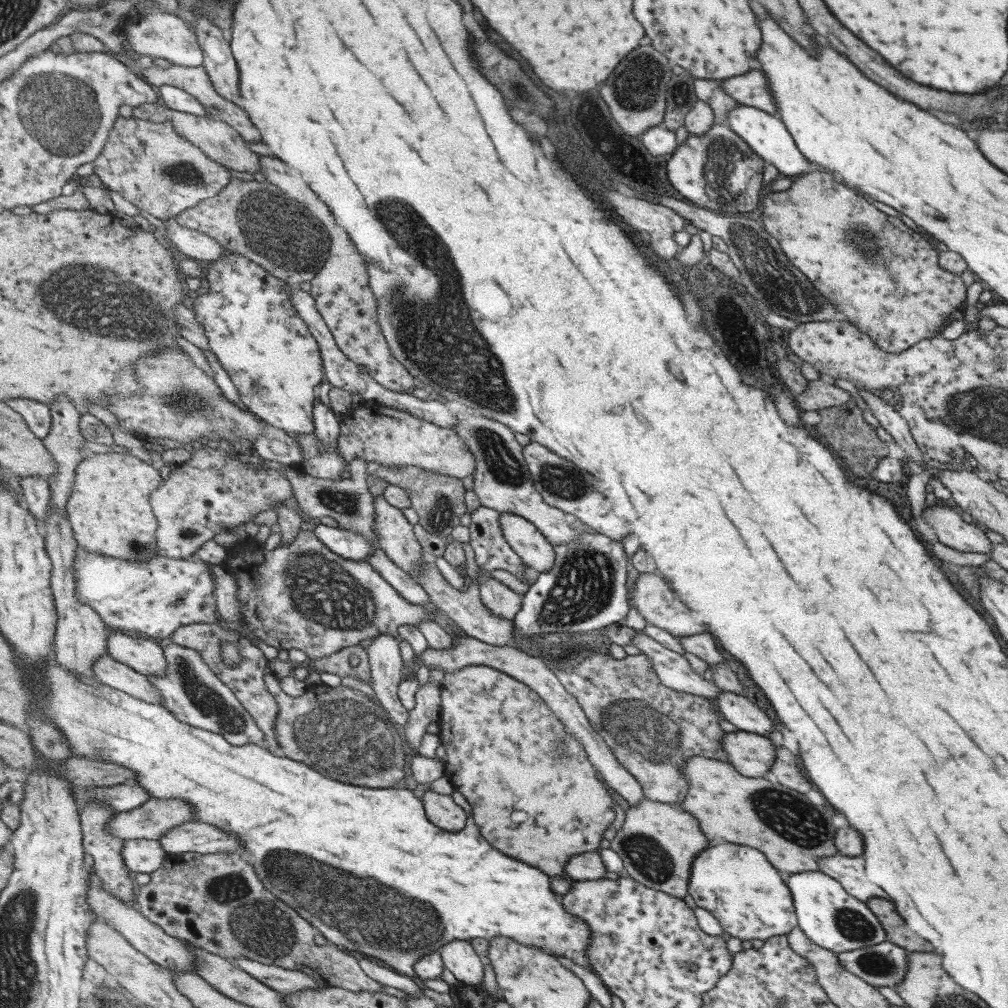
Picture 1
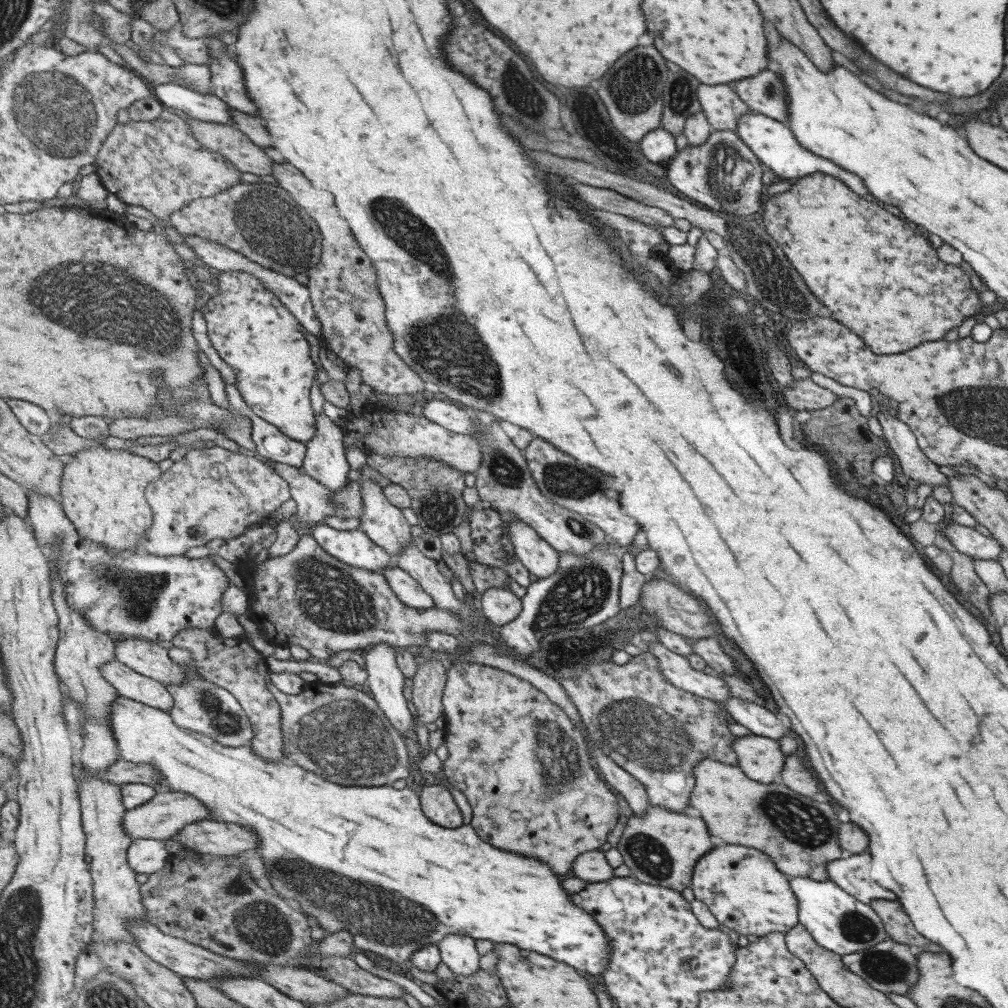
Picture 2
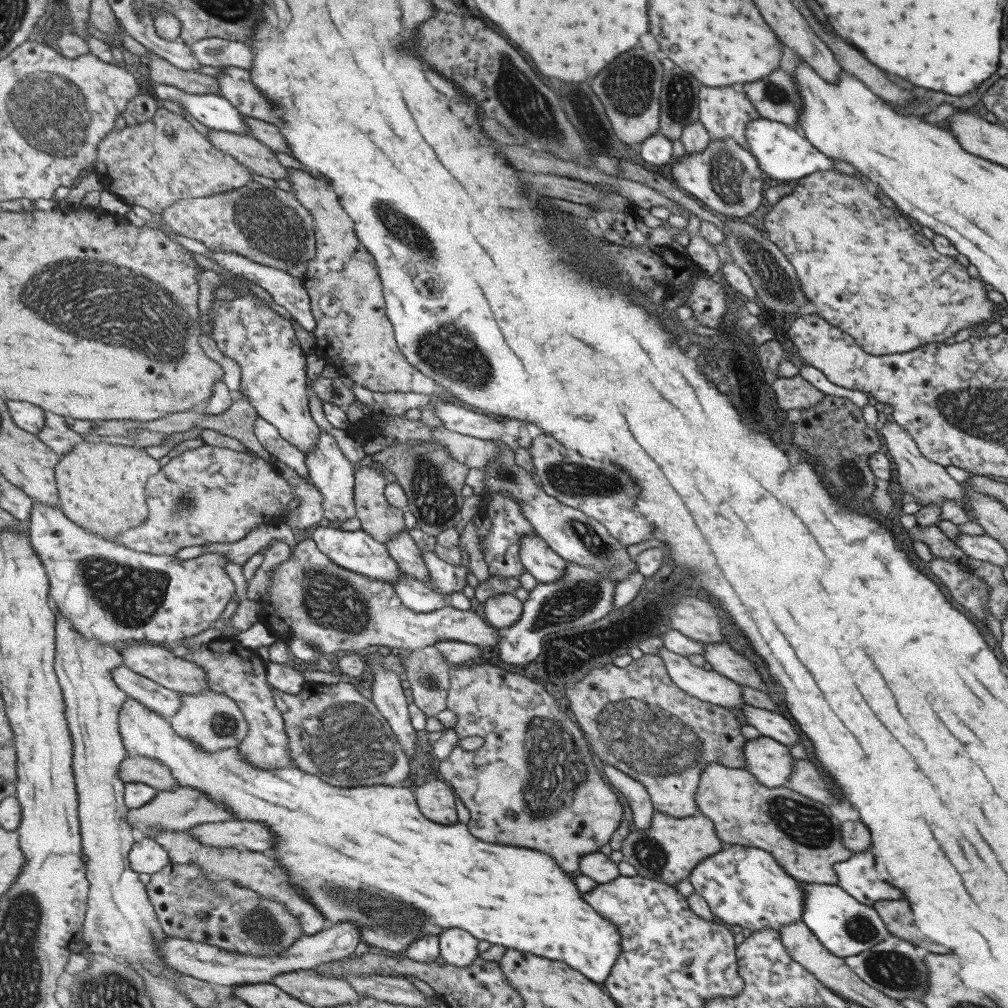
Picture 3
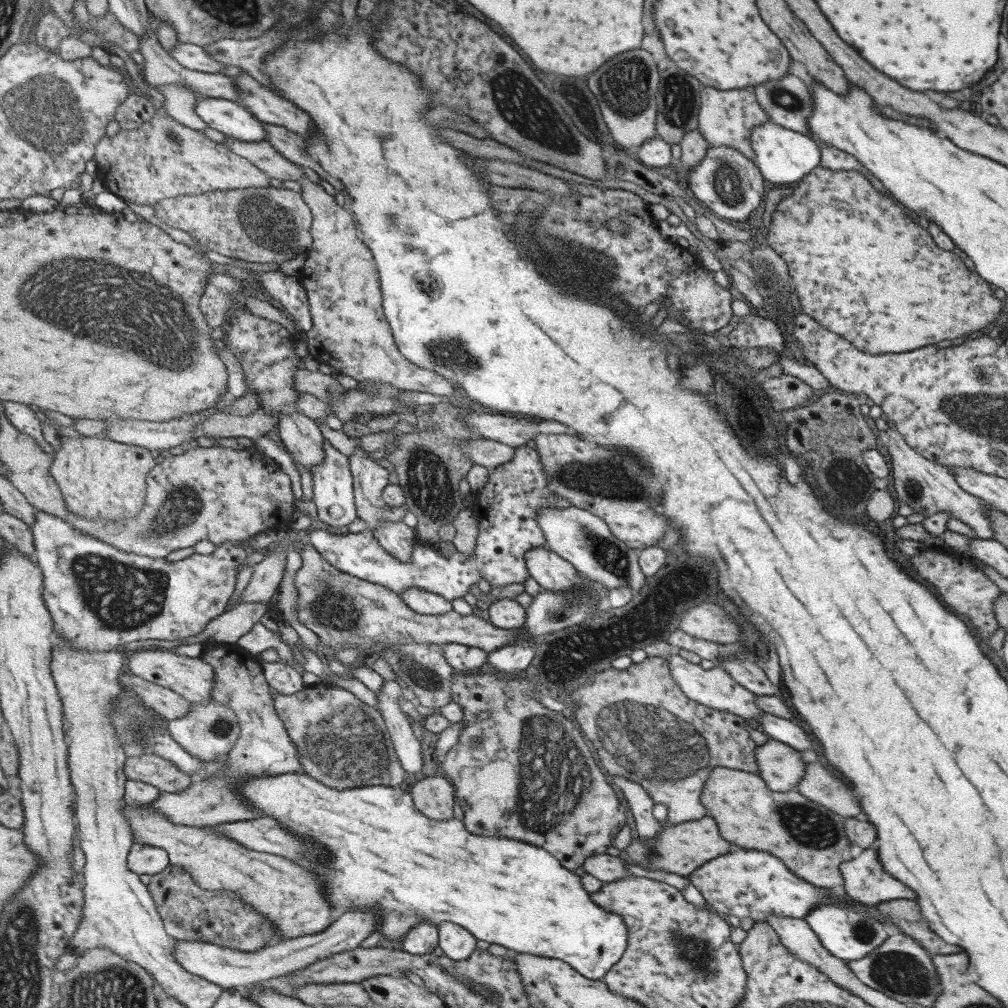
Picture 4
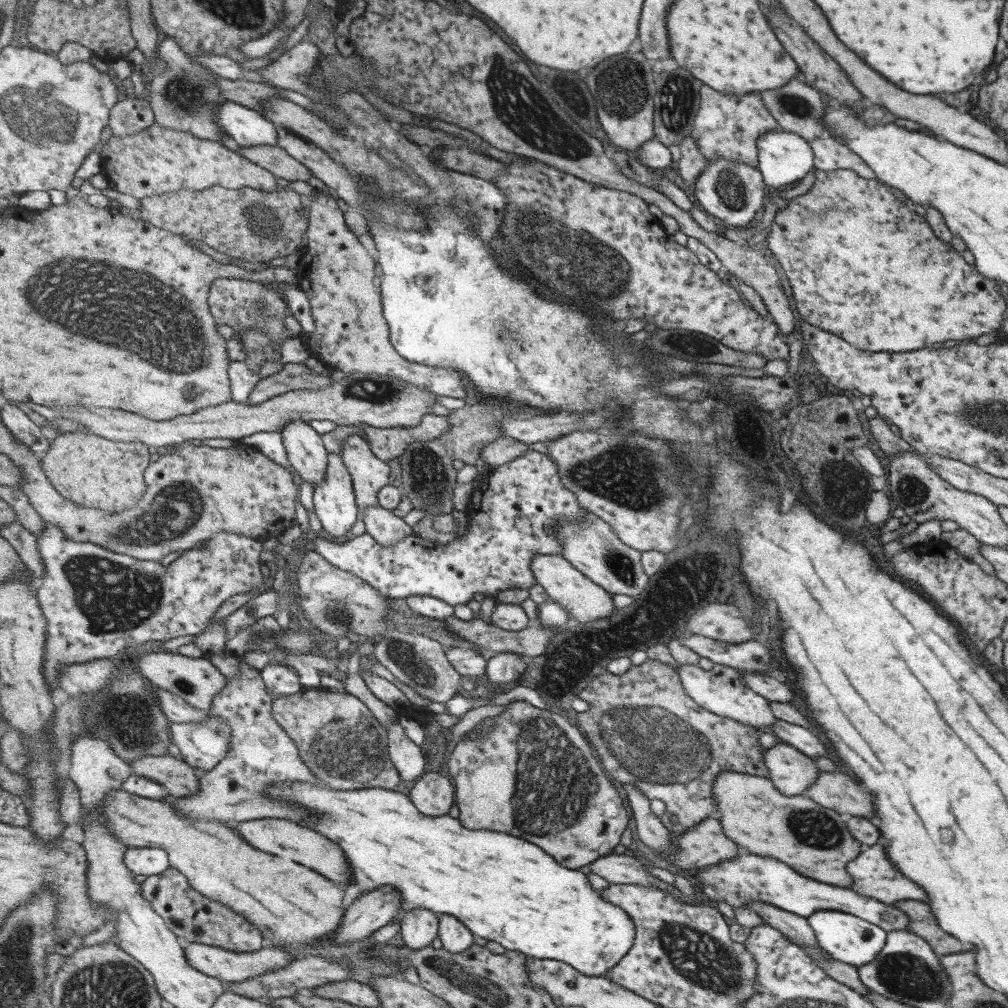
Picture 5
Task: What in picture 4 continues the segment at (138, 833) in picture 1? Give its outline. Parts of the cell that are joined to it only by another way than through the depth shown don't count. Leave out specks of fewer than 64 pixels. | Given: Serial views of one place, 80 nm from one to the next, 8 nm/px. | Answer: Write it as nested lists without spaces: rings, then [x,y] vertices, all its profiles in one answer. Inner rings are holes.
[[[217,643],[205,644],[206,650],[201,657],[205,662],[212,663],[216,671],[216,686],[212,690],[212,698],[217,702],[228,704],[238,716],[241,723],[242,733],[237,744],[228,754],[228,764],[220,774],[205,777],[201,781],[194,782],[192,786],[183,794],[164,793],[151,805],[156,810],[164,811],[173,822],[184,824],[185,826],[217,826],[225,823],[246,821],[263,816],[262,812],[255,810],[242,798],[239,793],[239,786],[247,777],[268,777],[280,774],[297,773],[303,774],[304,767],[300,761],[300,755],[296,743],[292,741],[291,735],[285,726],[284,719],[280,717],[276,709],[276,693],[268,683],[264,673],[264,666],[257,660],[255,655],[245,651],[237,643]]]

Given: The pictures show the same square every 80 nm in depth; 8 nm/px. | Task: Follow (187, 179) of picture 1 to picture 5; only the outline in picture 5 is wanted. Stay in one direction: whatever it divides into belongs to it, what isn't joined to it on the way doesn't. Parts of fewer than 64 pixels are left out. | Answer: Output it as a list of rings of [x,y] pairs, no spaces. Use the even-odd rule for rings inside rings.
[[[153,123],[134,135],[111,136],[108,141],[101,142],[98,150],[112,188],[137,199],[177,192],[179,188],[202,191],[217,185],[233,190],[251,187],[269,192],[280,188],[273,173],[229,150],[219,141],[197,138],[192,132],[175,130],[159,123]]]

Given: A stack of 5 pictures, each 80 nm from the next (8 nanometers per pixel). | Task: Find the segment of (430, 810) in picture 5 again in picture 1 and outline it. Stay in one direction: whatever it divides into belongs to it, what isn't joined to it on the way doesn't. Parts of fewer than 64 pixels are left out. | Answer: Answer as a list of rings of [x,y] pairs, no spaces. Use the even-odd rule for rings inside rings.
[[[430,790],[422,797],[429,820],[439,828],[461,832],[467,826],[467,812],[453,800],[453,796]]]

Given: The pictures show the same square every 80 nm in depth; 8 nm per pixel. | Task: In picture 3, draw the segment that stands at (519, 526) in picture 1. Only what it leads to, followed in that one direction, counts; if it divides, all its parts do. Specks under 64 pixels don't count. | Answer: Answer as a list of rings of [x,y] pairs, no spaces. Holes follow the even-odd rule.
[[[523,538],[521,559],[525,569],[541,584],[559,582],[565,576],[568,561],[548,546],[543,538]]]

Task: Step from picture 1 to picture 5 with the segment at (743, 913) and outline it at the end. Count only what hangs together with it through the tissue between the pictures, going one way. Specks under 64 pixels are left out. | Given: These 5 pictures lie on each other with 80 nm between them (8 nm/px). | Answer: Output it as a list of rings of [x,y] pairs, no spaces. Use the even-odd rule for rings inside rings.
[[[756,854],[734,856],[726,861],[704,867],[695,873],[695,878],[701,886],[701,892],[714,903],[726,902],[731,908],[746,908],[745,902],[766,902],[785,912],[807,918],[818,910],[843,911],[852,914],[865,922],[880,926],[886,933],[905,930],[906,914],[892,904],[885,904],[866,896],[861,896],[849,888],[839,888],[815,882],[810,878],[795,874],[783,862],[773,858],[763,858]]]

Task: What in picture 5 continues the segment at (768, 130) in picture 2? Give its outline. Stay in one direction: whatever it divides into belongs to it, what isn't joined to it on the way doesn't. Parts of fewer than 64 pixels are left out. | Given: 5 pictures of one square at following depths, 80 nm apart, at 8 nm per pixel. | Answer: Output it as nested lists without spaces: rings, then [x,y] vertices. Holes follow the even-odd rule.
[[[781,128],[778,131],[765,131],[756,136],[755,144],[758,161],[757,171],[760,173],[762,181],[773,189],[800,180],[811,169],[814,169],[814,154],[810,143],[804,138],[798,137],[797,134],[785,132]]]

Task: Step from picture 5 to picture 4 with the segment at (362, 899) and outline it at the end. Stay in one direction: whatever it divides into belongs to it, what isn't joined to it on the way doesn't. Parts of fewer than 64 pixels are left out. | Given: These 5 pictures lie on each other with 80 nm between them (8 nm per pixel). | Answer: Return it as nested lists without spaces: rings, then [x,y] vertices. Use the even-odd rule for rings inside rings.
[[[357,908],[341,915],[323,933],[292,939],[284,938],[274,947],[267,946],[257,952],[240,951],[201,941],[177,941],[176,959],[189,972],[207,978],[225,990],[245,990],[253,985],[259,985],[260,982],[303,970],[322,958],[355,950],[365,938],[369,938],[369,934],[378,930],[379,925],[380,916],[374,910]]]

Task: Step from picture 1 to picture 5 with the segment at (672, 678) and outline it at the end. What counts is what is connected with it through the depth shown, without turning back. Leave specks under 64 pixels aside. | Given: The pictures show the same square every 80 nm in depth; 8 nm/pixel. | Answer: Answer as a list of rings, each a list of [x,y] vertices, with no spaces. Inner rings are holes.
[[[677,664],[676,673],[680,677],[685,694],[700,707],[704,707],[713,714],[729,717],[747,726],[769,732],[770,724],[775,718],[771,714],[768,700],[747,688],[740,680],[739,671],[719,664],[714,664],[710,670],[703,670],[698,664]]]

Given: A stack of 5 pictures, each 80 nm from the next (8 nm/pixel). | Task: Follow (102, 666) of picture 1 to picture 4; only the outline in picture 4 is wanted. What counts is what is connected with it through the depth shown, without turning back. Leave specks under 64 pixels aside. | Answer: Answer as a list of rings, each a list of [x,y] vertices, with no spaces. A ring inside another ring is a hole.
[[[127,668],[123,670],[119,679],[124,688],[136,692],[142,698],[144,704],[161,714],[167,723],[178,718],[187,717],[188,712],[192,709],[192,703],[182,694],[141,678],[129,672]]]

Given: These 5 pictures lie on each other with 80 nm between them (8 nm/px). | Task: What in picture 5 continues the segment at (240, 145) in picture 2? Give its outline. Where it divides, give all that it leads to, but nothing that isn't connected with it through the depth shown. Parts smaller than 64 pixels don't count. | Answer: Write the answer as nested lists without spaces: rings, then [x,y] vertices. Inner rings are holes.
[[[278,144],[273,146],[241,146],[239,153],[254,164],[269,170],[277,178],[293,182],[297,182],[297,180],[306,182],[311,176],[314,176],[305,164],[293,158],[288,150],[281,148]]]

